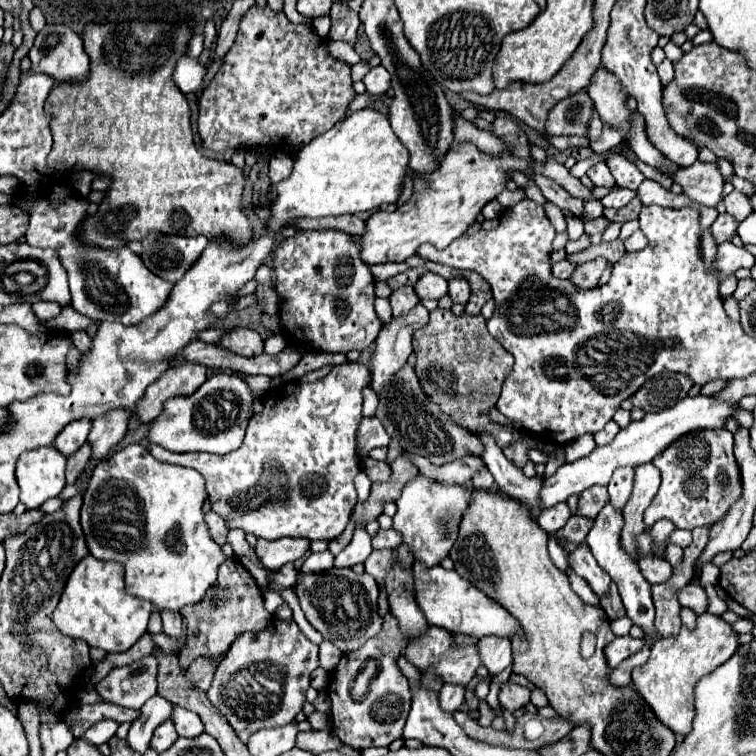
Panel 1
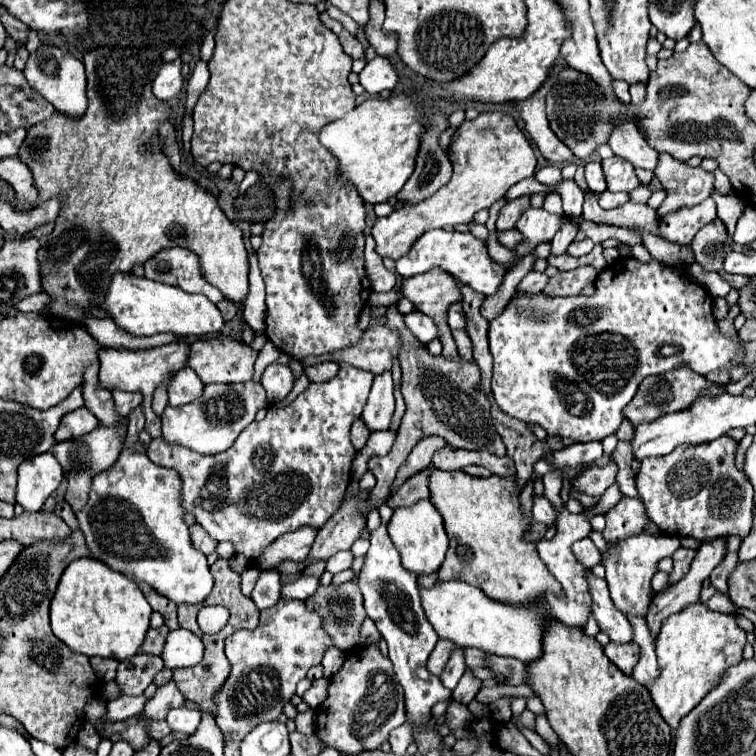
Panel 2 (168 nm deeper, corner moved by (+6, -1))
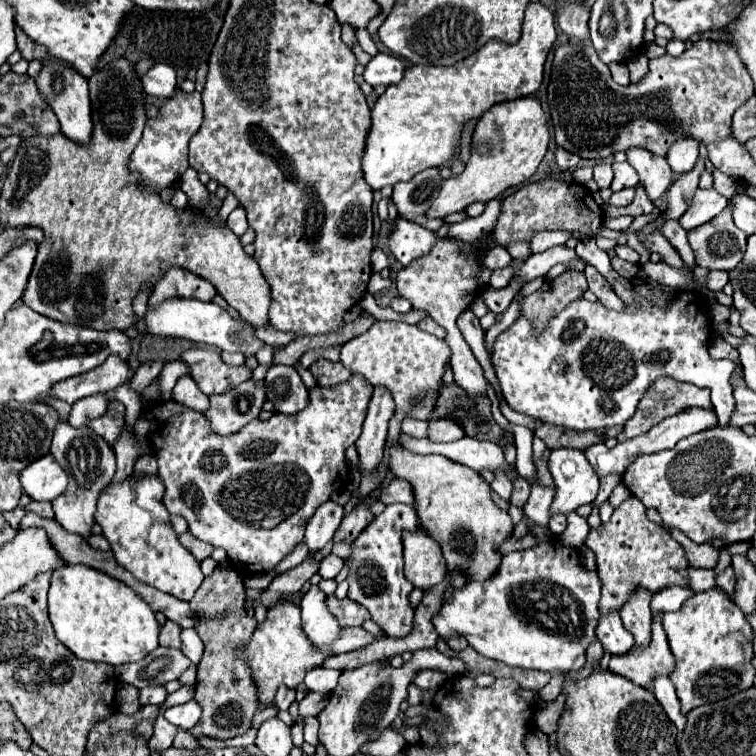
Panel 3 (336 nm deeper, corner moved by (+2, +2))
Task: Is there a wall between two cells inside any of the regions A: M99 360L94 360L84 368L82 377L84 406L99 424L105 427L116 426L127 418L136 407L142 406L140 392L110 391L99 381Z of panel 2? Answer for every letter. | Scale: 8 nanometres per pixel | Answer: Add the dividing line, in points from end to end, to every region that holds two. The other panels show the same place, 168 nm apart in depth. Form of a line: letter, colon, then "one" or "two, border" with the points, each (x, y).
A: two, border (112, 392), (111, 401), (114, 411), (119, 417), (123, 418)

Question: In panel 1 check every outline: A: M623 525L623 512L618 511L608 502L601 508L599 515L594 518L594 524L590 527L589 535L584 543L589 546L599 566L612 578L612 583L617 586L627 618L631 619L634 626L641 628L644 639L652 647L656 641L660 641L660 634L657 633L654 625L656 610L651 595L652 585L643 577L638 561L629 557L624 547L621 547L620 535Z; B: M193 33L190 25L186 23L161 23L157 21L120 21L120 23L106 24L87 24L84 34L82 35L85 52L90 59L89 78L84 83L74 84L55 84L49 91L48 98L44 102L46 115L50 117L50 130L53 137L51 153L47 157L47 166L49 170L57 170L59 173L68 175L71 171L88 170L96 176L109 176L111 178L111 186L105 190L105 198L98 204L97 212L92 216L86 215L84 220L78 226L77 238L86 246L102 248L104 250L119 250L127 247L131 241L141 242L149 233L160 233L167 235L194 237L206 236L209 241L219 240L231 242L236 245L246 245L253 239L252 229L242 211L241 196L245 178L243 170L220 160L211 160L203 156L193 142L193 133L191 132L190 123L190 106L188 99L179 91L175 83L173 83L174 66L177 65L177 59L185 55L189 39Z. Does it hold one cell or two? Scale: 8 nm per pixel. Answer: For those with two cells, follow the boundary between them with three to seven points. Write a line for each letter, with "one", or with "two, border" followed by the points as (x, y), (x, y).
A: one
B: one

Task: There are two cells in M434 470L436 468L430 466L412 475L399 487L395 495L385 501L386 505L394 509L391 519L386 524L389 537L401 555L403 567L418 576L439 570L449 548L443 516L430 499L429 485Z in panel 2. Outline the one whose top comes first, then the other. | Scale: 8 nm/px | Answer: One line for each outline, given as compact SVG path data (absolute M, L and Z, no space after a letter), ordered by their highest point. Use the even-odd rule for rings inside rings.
M430 466L412 475L410 479L403 483L402 487L399 487L395 495L385 501L386 505L395 510L396 507L412 505L418 499L430 498L430 478L434 470L436 468Z
M430 498L418 499L416 503L409 506L396 507L386 527L393 545L401 555L402 565L407 570L420 576L428 575L441 568L449 548L449 539L443 516Z

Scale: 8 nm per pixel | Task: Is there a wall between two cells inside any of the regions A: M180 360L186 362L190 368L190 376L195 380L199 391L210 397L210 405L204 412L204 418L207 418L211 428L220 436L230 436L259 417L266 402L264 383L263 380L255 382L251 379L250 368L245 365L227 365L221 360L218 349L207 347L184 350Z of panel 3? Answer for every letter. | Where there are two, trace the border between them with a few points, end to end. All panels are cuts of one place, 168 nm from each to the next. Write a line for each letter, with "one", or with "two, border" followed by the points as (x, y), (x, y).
A: two, border (250, 379), (242, 381), (222, 393), (209, 396)

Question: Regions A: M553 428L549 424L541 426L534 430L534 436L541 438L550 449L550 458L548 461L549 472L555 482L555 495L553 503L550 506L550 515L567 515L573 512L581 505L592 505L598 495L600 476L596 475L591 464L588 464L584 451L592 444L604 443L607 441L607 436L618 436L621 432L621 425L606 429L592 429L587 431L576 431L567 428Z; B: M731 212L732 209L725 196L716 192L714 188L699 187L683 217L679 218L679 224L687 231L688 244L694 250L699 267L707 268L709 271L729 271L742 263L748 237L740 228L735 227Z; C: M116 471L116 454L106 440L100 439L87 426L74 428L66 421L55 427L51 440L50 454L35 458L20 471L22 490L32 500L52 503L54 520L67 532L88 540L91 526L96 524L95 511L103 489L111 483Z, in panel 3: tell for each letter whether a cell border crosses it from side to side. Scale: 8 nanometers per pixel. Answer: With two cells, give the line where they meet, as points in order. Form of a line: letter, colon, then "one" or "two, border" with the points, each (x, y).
A: two, border (551, 450), (558, 447), (571, 447), (583, 451)
B: two, border (727, 204), (716, 216), (687, 231)
C: two, border (50, 454), (67, 476), (65, 490), (52, 502)

